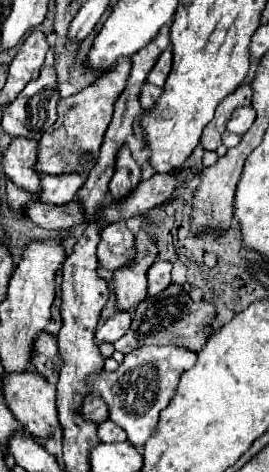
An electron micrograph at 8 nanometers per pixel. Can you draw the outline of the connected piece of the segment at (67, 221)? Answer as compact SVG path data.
M31 197L29 205L25 207L25 215L29 217L31 223L43 227L43 229L71 229L75 225L85 223L85 215L83 215L83 207L79 205L79 201L71 201L65 205L49 205L49 203L41 203L35 197Z

